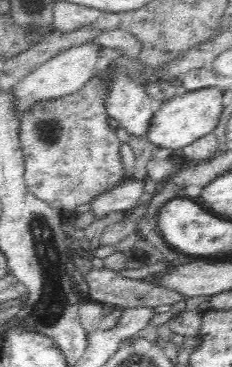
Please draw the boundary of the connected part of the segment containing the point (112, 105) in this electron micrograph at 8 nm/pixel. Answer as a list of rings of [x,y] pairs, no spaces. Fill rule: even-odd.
[[[118,75],[110,85],[106,110],[108,116],[118,121],[118,125],[129,136],[144,139],[147,138],[147,131],[155,115],[152,100],[139,83],[135,83],[127,75]]]

